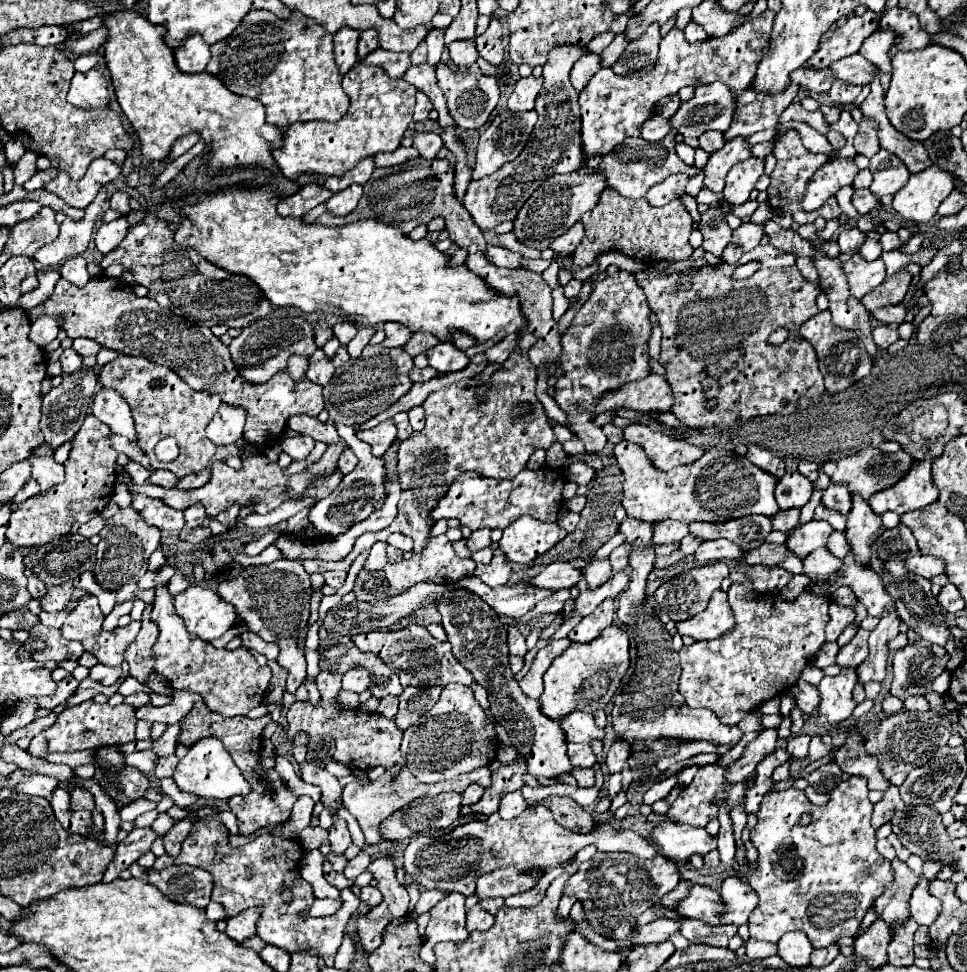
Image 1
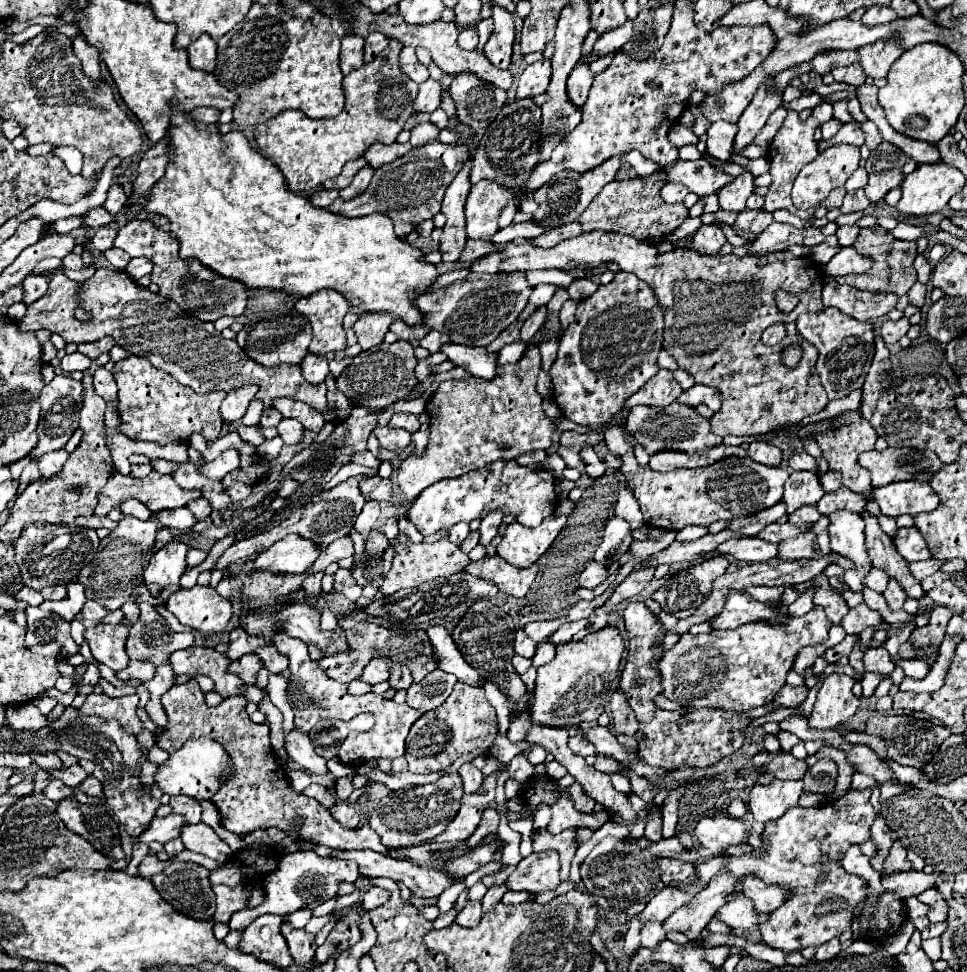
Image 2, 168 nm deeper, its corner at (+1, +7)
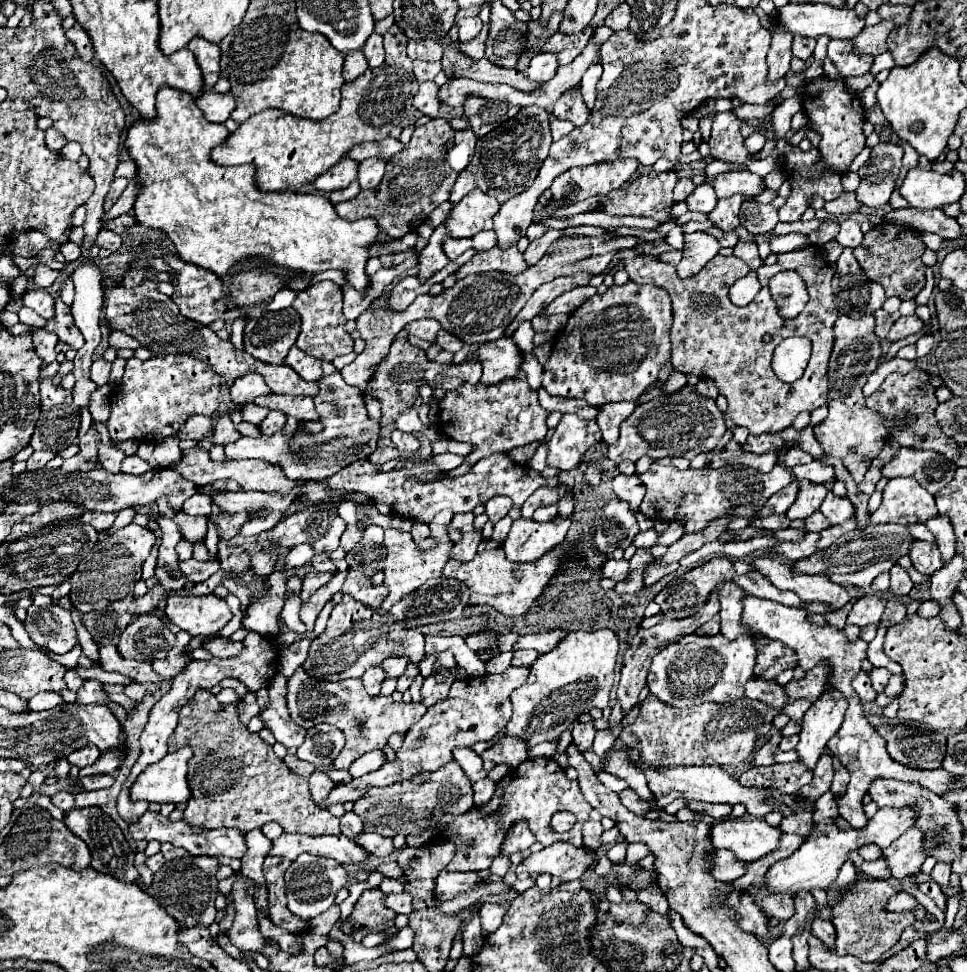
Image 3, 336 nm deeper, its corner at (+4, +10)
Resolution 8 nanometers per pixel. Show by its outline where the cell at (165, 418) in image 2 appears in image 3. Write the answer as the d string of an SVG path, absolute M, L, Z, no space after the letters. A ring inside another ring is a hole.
M156 356L150 360L130 358L124 378L110 400L110 418L106 422L110 440L120 444L126 440L158 444L164 438L176 436L182 424L194 416L214 416L222 392L220 376L210 370L208 362L190 356Z

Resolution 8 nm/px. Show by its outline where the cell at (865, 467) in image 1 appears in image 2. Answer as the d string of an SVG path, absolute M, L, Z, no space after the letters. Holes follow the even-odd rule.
M887 447L885 451L867 451L859 455L859 465L871 473L871 485L883 487L893 481L929 481L929 477L941 469L941 461L933 451L919 449L895 449Z

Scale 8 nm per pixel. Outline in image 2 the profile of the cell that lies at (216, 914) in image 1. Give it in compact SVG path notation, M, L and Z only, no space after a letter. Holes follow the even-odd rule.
M315 851L285 853L279 859L279 867L263 879L263 889L267 893L265 903L255 909L241 909L235 915L231 915L229 927L245 929L245 925L249 925L253 919L257 919L263 913L275 913L275 915L285 917L301 907L313 909L317 903L323 902L323 899L335 897L341 881L353 883L357 879L357 875L359 875L359 869L357 869L355 861L345 861L345 859L337 859L337 857L322 857Z

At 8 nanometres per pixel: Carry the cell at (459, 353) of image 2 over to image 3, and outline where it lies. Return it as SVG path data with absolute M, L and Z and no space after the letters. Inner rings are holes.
M514 338L486 342L476 354L470 354L470 358L478 358L484 368L482 384L498 384L506 378L516 378L524 362L524 356Z

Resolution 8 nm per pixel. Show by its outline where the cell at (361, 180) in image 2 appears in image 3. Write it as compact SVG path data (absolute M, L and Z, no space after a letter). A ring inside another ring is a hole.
M382 158L364 160L360 164L360 172L358 172L358 180L360 180L362 190L378 186L378 182L382 180L384 172L386 172L386 160L382 160Z

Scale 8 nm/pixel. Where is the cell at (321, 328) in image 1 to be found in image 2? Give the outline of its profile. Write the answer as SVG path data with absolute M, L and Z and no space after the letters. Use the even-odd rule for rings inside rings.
M325 289L321 293L313 293L313 297L301 297L295 303L295 309L303 315L309 317L311 325L313 325L313 341L309 345L311 353L317 355L325 355L327 351L339 351L345 349L345 331L343 331L343 317L349 311L349 301L345 301L345 297L341 297L341 293Z

